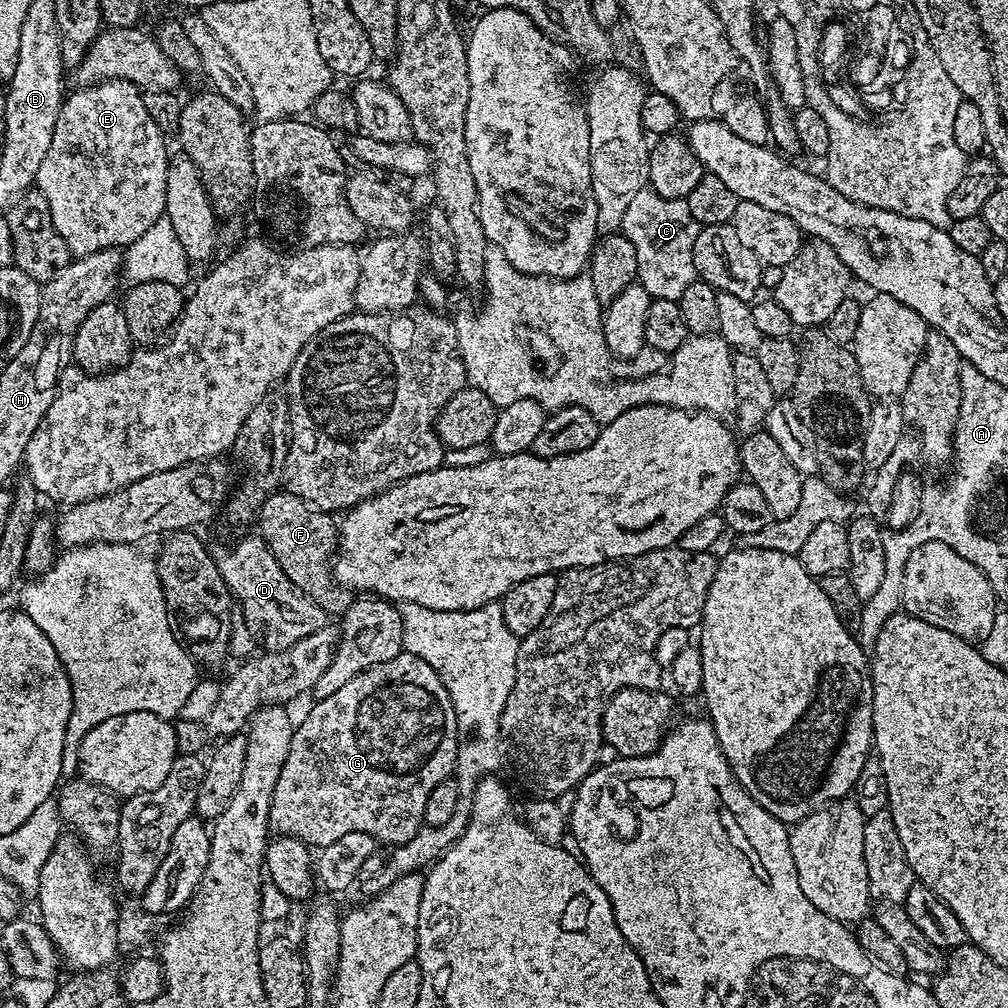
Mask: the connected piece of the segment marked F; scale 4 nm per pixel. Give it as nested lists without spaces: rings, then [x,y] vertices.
[[[277,490],[262,502],[259,524],[258,535],[264,539],[264,545],[272,551],[274,558],[278,558],[278,566],[282,566],[286,578],[290,578],[298,590],[307,592],[308,597],[329,614],[342,614],[350,607],[353,593],[336,583],[330,563],[338,548],[338,524],[333,513],[322,512],[287,490]]]

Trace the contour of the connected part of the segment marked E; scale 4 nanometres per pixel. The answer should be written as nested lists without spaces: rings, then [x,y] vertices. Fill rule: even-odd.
[[[101,80],[98,84],[89,84],[75,89],[77,92],[67,97],[60,106],[58,122],[54,126],[54,134],[50,138],[50,148],[46,150],[46,158],[42,158],[42,166],[38,166],[35,187],[46,198],[46,206],[50,206],[50,218],[54,218],[54,230],[62,234],[66,246],[72,251],[73,257],[94,254],[98,250],[107,248],[125,249],[134,243],[158,218],[164,215],[166,206],[166,174],[170,163],[169,145],[165,144],[164,136],[159,132],[158,126],[154,124],[154,118],[146,110],[144,92],[125,80]]]

